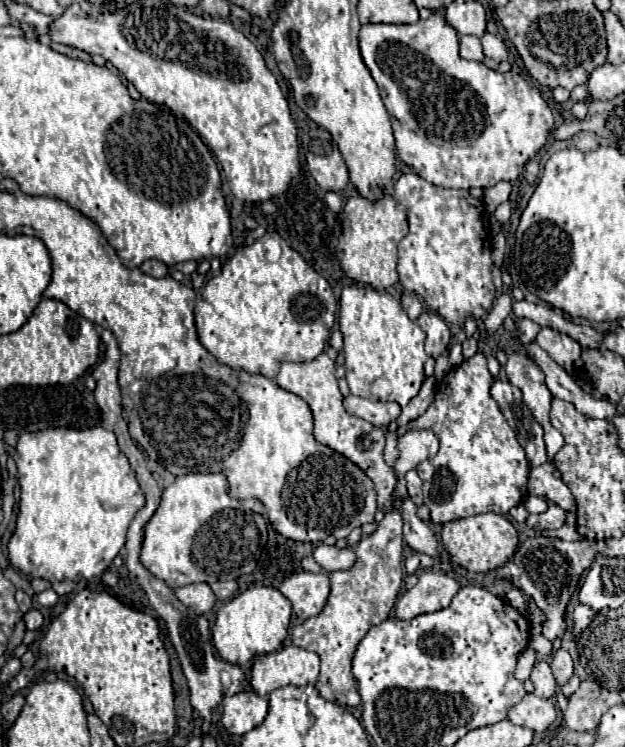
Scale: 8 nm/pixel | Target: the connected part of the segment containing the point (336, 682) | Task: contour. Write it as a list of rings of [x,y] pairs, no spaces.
[[[390,507],[386,509],[384,519],[378,523],[378,529],[354,547],[354,565],[346,571],[336,571],[330,575],[332,591],[322,613],[298,623],[292,629],[292,643],[318,653],[318,657],[322,659],[316,687],[328,701],[348,707],[356,707],[360,703],[360,693],[352,675],[352,657],[368,629],[386,621],[396,603],[404,577],[402,545],[402,511],[398,507]]]

